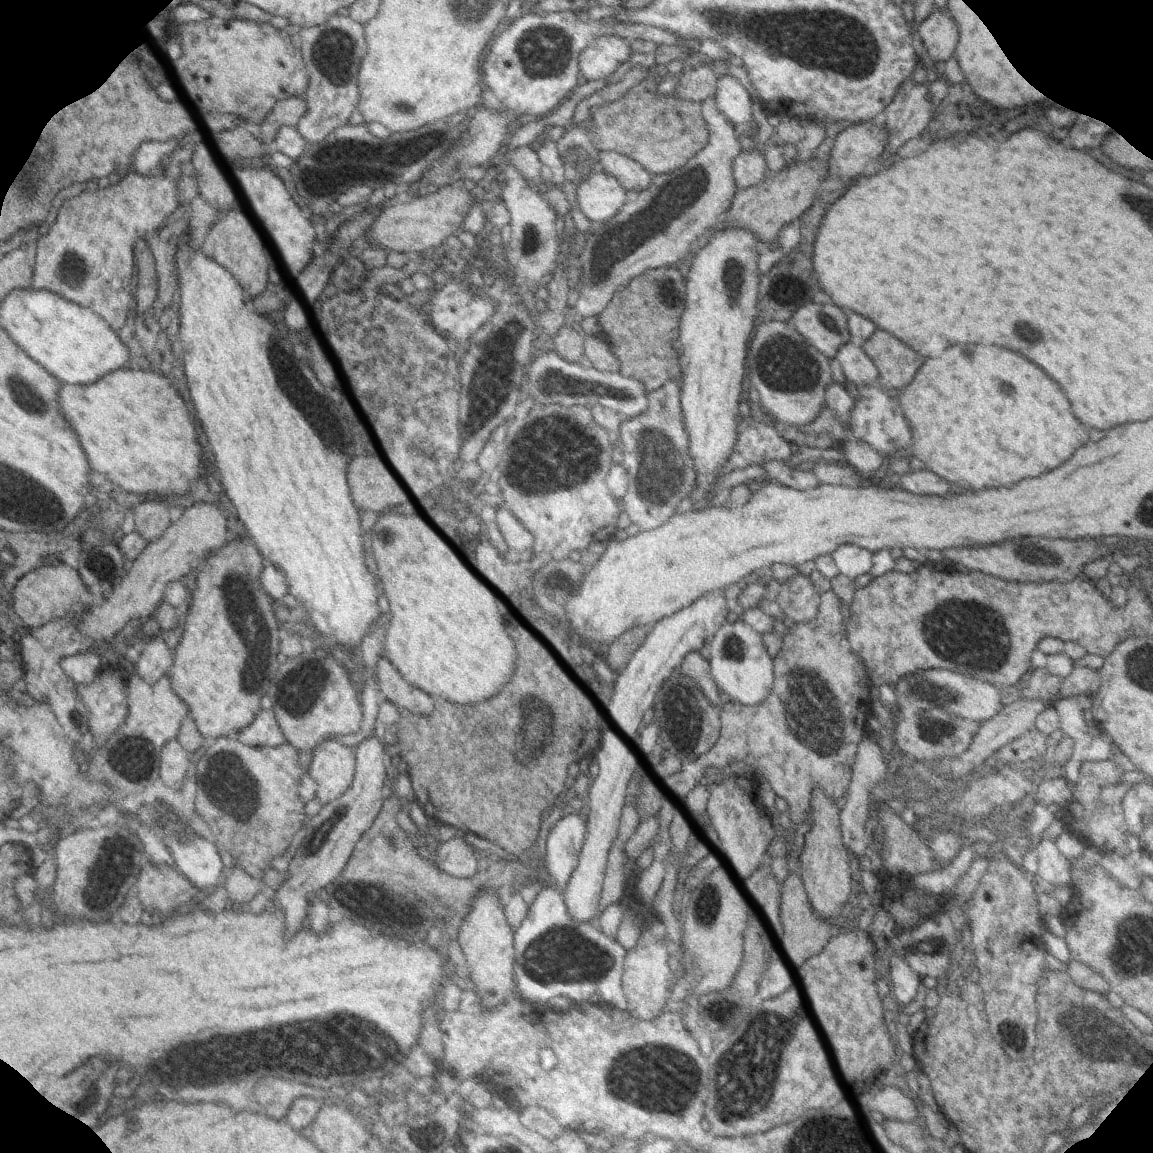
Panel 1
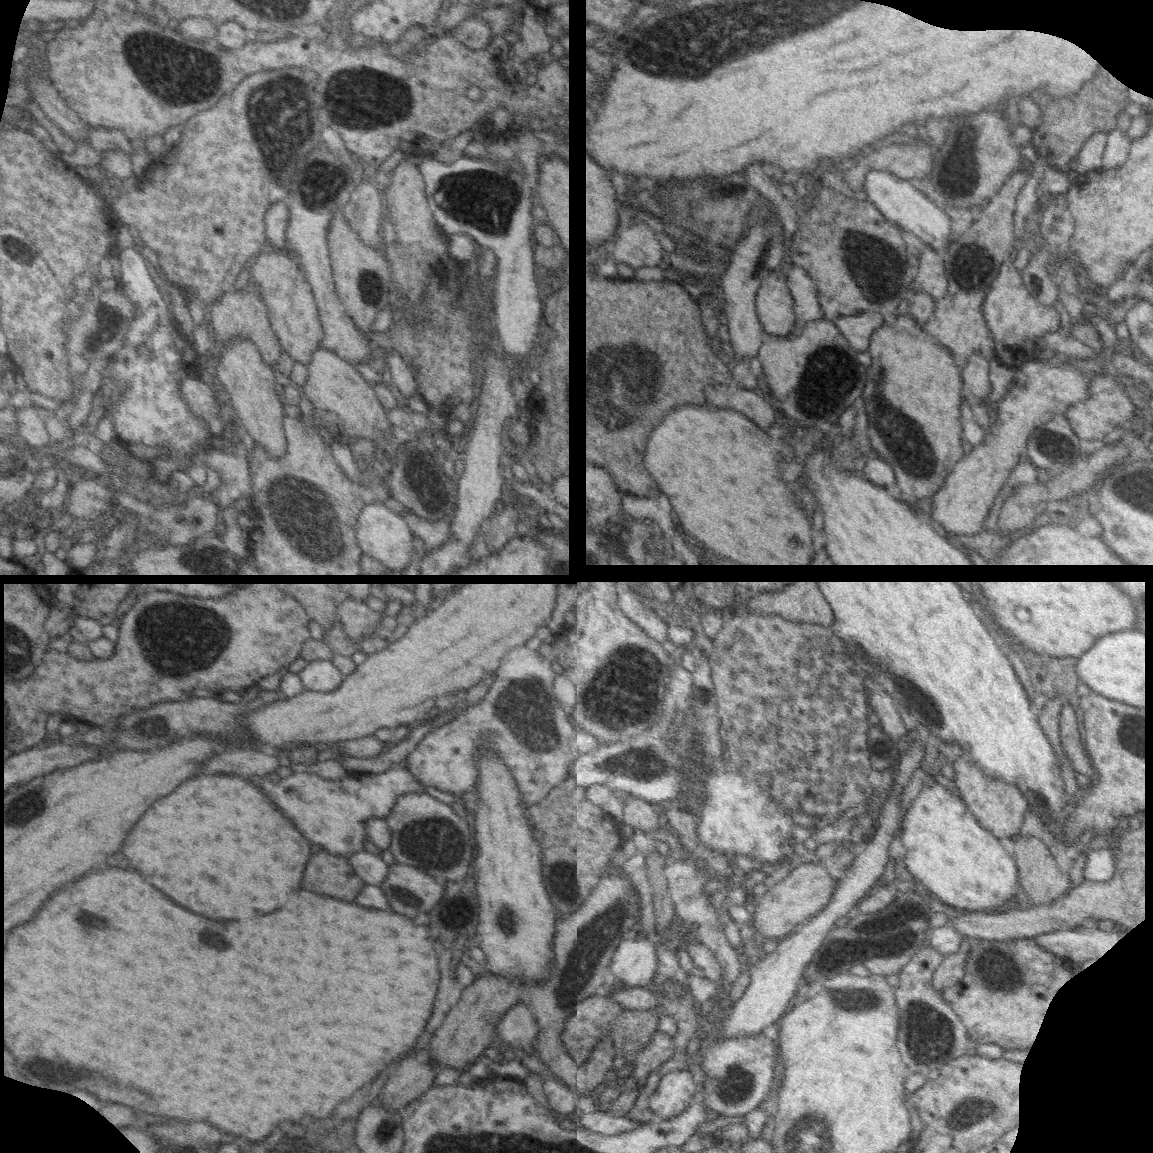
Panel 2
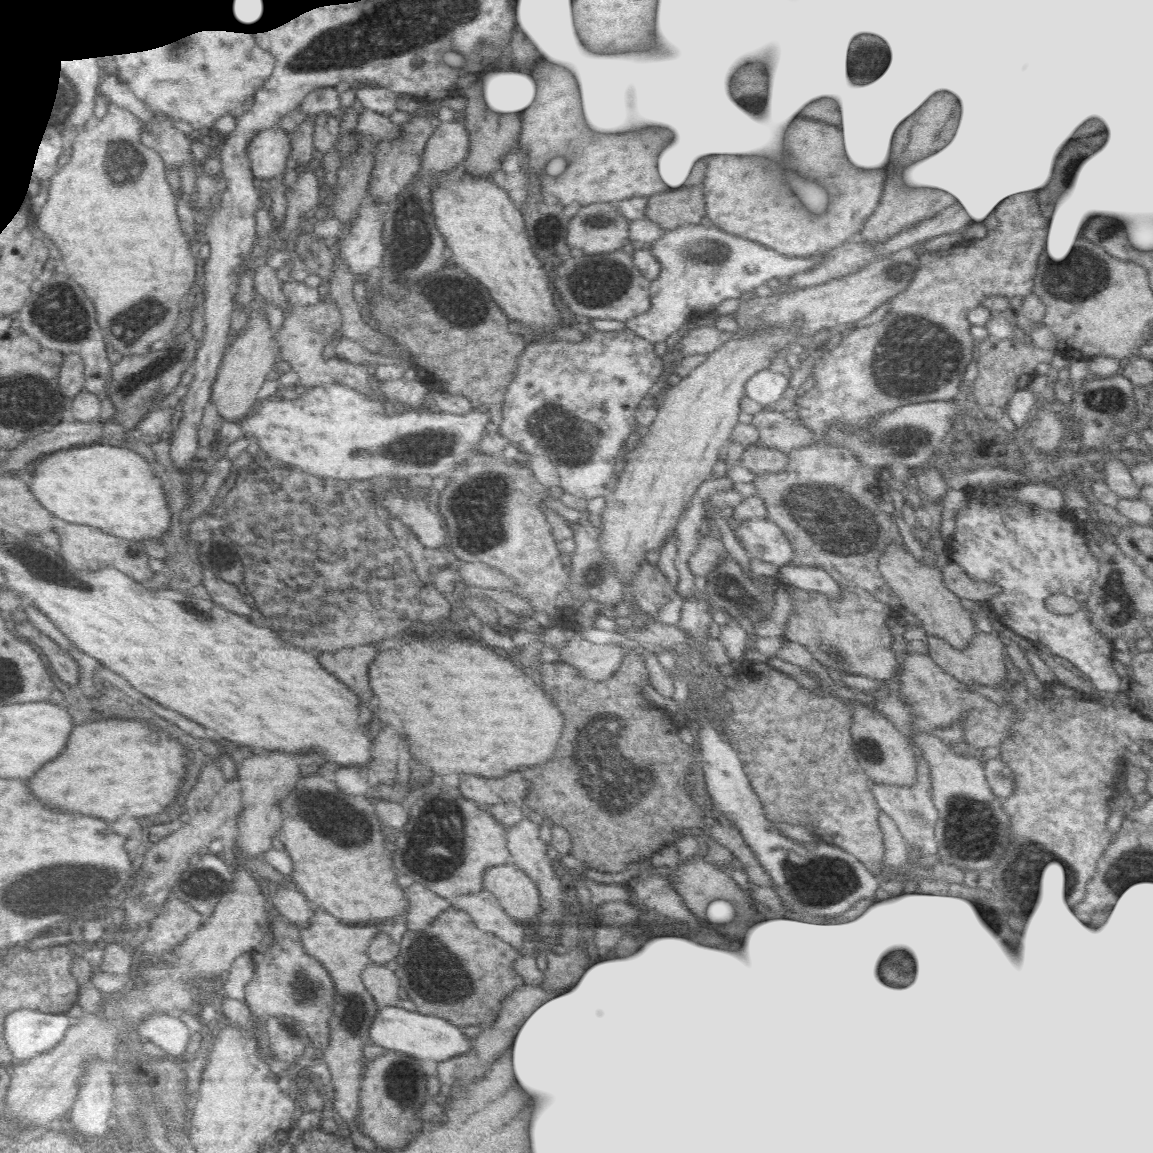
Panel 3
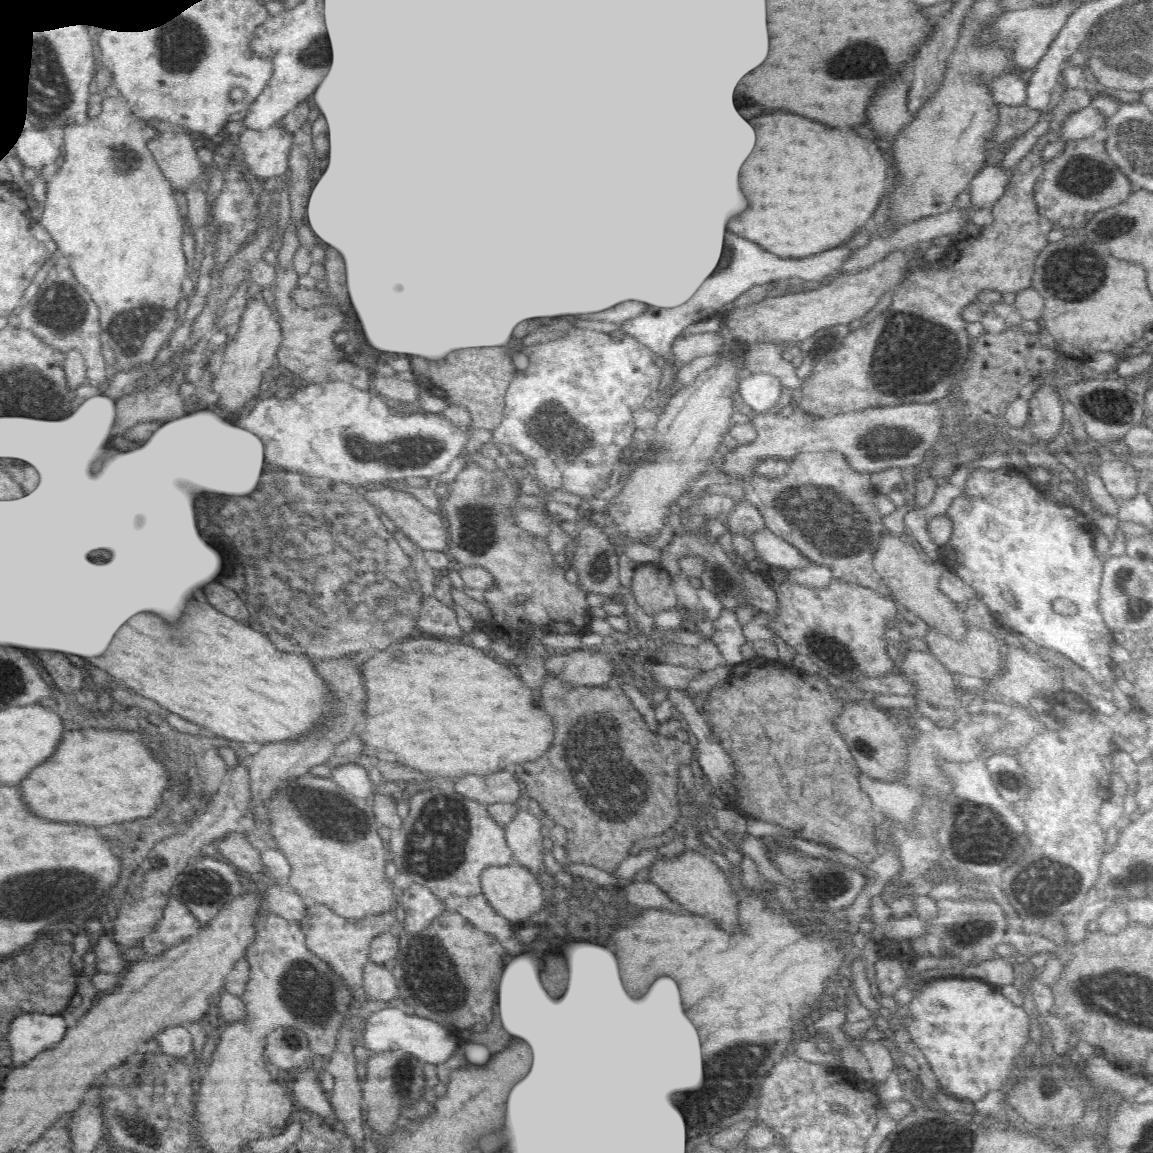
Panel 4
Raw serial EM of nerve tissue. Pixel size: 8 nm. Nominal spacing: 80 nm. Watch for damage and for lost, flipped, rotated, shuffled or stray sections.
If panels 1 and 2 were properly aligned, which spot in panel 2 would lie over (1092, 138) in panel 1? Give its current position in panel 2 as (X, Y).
(195, 1143)

